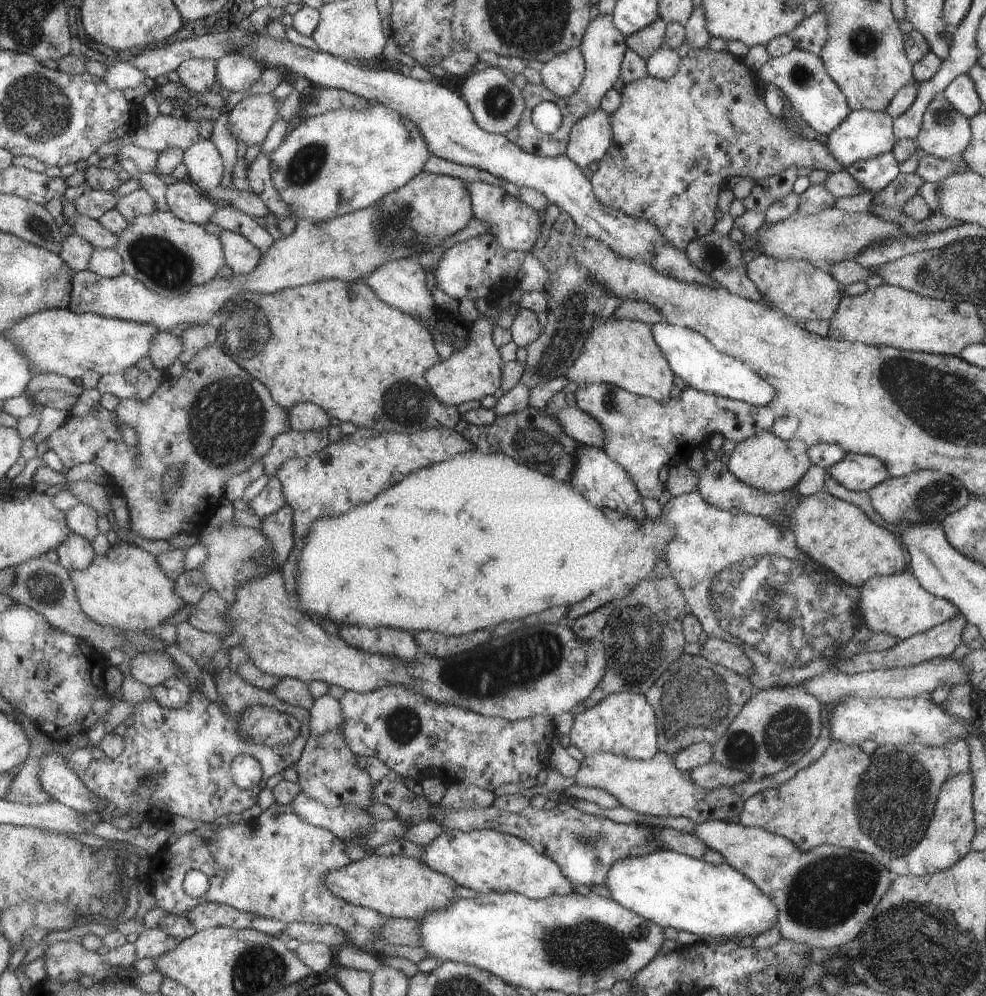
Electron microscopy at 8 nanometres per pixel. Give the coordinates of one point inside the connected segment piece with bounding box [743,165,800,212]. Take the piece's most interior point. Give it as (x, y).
(766, 191)

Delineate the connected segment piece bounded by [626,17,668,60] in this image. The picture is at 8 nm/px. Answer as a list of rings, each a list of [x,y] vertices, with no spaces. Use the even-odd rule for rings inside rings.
[[[662,17],[644,27],[642,31],[626,37],[627,47],[637,52],[644,60],[654,55],[666,42],[667,21]]]

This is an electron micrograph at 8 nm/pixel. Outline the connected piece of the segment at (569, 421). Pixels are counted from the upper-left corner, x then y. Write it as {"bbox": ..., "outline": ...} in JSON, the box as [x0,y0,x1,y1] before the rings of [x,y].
{"bbox":[550,406,606,448],"outline":[[[567,406],[554,411],[550,416],[559,421],[568,436],[574,437],[581,444],[603,448],[606,432],[587,412]]]}

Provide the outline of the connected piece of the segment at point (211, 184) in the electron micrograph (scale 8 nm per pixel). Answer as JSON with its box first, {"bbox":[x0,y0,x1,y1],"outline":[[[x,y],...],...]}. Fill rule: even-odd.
{"bbox":[183,139,225,190],"outline":[[[200,139],[196,144],[183,150],[183,162],[187,166],[187,175],[199,190],[210,190],[221,184],[225,171],[221,151],[212,139]]]}

